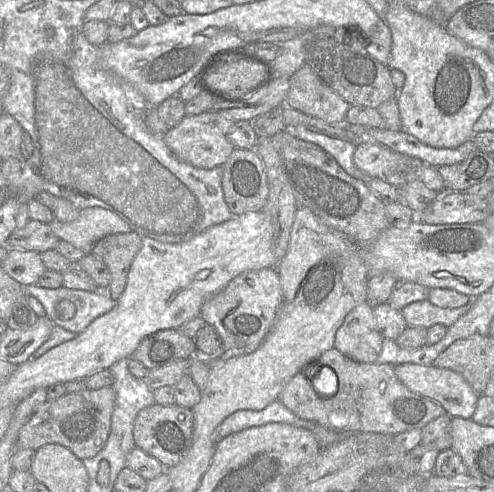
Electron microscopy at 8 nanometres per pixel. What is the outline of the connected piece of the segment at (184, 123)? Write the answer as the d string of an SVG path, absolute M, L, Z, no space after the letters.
M214 111L185 116L177 126L166 132L164 142L180 161L196 168L213 169L222 166L235 148L227 138L234 122Z

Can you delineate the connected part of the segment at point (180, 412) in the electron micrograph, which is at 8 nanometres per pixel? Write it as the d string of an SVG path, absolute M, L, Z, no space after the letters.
M153 404L137 414L133 435L136 446L155 457L164 467L171 468L181 462L189 451L193 440L194 417L190 408Z

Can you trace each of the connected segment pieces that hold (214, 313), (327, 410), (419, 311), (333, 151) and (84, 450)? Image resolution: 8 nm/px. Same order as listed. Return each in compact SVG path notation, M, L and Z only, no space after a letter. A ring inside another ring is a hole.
M263 268L241 273L221 291L207 298L201 307L200 316L220 335L224 352L219 357L227 360L250 354L261 345L273 327L282 303L283 291L277 268Z
M335 347L324 352L317 361L308 364L284 387L278 400L299 418L312 421L339 434L374 432L390 436L412 430L423 429L428 423L447 414L435 400L409 390L396 376L392 364L360 363L342 354ZM322 367L330 367L338 377L338 390L331 397L320 396L313 387L313 378Z
M474 298L459 308L441 308L427 299L406 305L401 313L408 327L430 328L436 324L442 324L448 328L469 311L473 302Z
M302 126L286 127L285 131L295 138L311 142L322 148L337 161L348 175L355 179L367 179L353 161L353 154L357 144L316 133Z
M111 386L99 390L86 389L79 393L66 393L56 400L47 400L20 429L17 449L30 448L37 451L47 444L60 444L81 460L92 458L107 443L115 401L116 393Z

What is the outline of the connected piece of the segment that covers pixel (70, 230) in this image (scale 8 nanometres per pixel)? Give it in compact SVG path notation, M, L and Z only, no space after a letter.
M99 207L81 210L73 222L62 223L53 219L48 225L60 240L69 242L85 254L90 253L93 245L105 236L132 232L118 215Z

